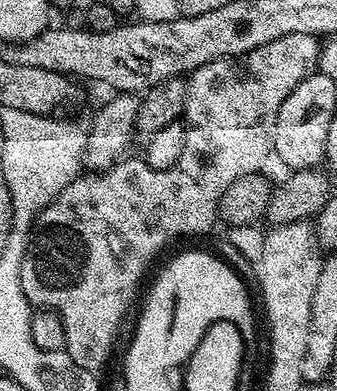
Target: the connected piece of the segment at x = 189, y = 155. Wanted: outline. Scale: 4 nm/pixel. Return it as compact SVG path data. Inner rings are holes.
M284 34L284 38L276 38L274 42L268 42L264 46L256 46L247 56L235 56L216 62L208 62L204 66L197 68L195 72L189 73L186 80L186 111L184 113L184 123L186 126L186 141L184 142L184 154L180 154L180 162L163 172L152 172L141 170L142 172L118 172L119 170L107 170L104 172L90 172L89 174L78 175L72 183L64 186L60 194L38 215L38 221L30 233L30 241L26 247L26 252L22 255L22 265L20 266L20 286L28 298L31 306L39 309L51 308L64 322L64 338L66 347L64 351L70 355L72 362L84 370L97 373L98 368L102 368L110 360L110 355L114 352L114 343L118 340L118 331L122 328L122 319L126 316L126 311L130 308L130 303L134 300L134 295L138 292L138 283L142 280L142 275L150 268L150 263L162 252L162 247L169 240L174 240L177 236L198 236L201 232L209 230L216 224L218 217L218 203L238 178L244 175L261 173L266 164L266 159L271 159L274 151L274 135L276 134L276 114L280 114L280 106L284 106L284 98L304 82L304 78L313 76L318 67L318 49L320 47L319 37L312 34Z

